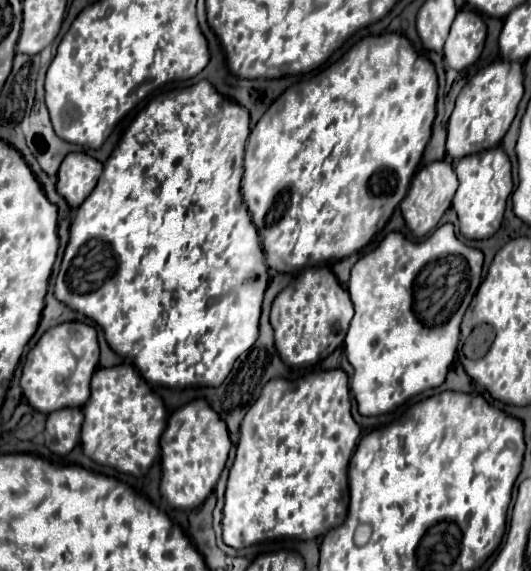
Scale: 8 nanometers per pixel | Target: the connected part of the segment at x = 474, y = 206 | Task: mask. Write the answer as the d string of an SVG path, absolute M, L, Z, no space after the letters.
M490 150L490 154L482 154L482 158L462 158L462 162L454 164L454 172L458 174L460 186L456 190L452 208L458 214L460 234L468 240L486 240L498 232L504 220L506 200L514 190L512 182L512 166L502 150Z

